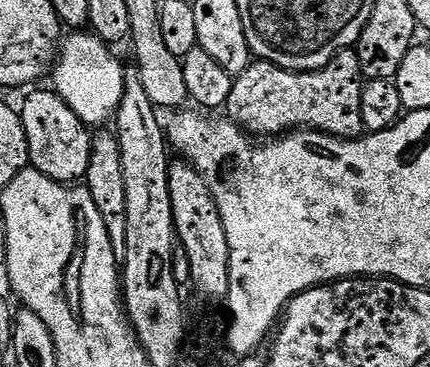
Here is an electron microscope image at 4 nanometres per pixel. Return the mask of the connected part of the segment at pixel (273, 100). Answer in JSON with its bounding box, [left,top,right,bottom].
[228,58,363,137]

